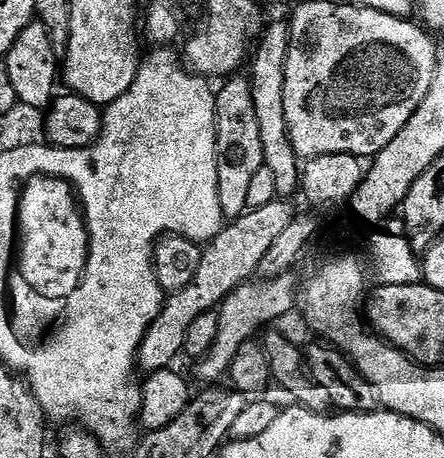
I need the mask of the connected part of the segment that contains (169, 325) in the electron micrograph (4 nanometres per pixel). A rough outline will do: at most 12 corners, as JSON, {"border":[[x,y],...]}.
{"border":[[288,199],[248,209],[204,245],[195,278],[172,293],[137,351],[168,369],[199,314],[258,275],[291,226]]}

